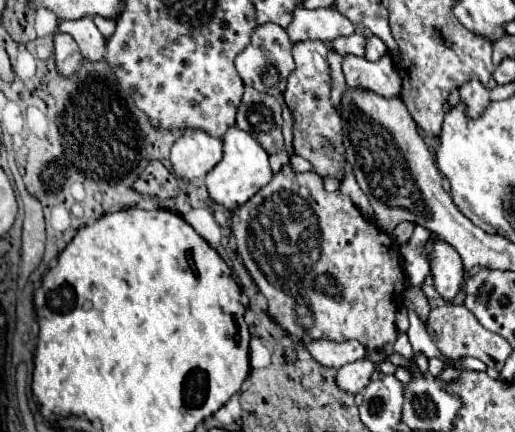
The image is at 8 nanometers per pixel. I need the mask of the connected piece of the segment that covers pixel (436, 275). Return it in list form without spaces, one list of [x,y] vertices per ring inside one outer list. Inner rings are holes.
[[[433,241],[433,247],[429,251],[429,275],[433,279],[437,293],[445,301],[451,301],[461,287],[463,281],[461,257],[445,241]]]

